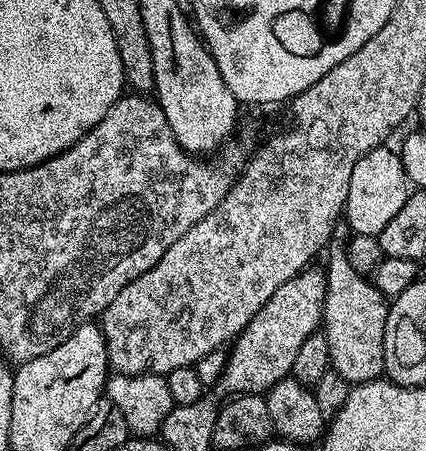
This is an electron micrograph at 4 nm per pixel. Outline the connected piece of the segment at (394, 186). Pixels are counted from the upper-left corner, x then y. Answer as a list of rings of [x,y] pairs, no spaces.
[[[384,145],[373,149],[353,168],[353,181],[349,181],[349,197],[345,208],[345,223],[356,235],[379,236],[381,229],[397,217],[401,205],[409,194],[409,180],[400,156]]]

